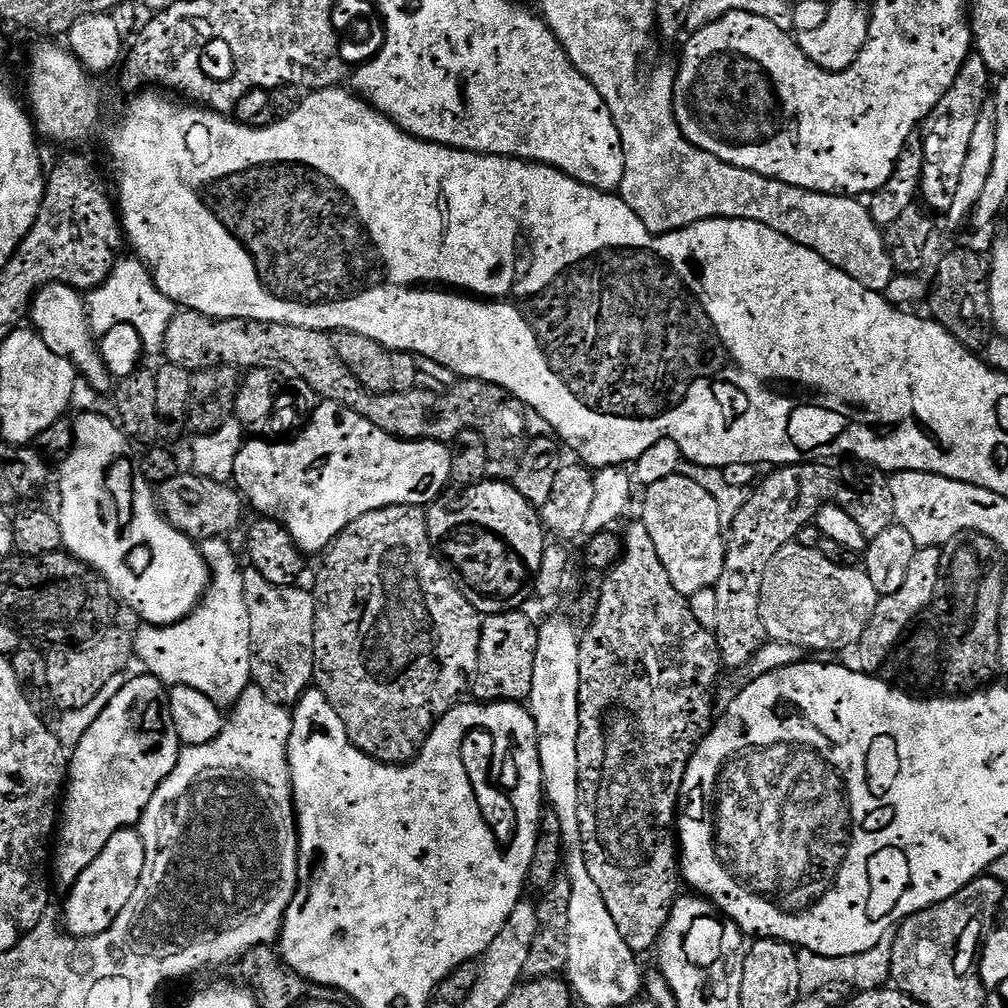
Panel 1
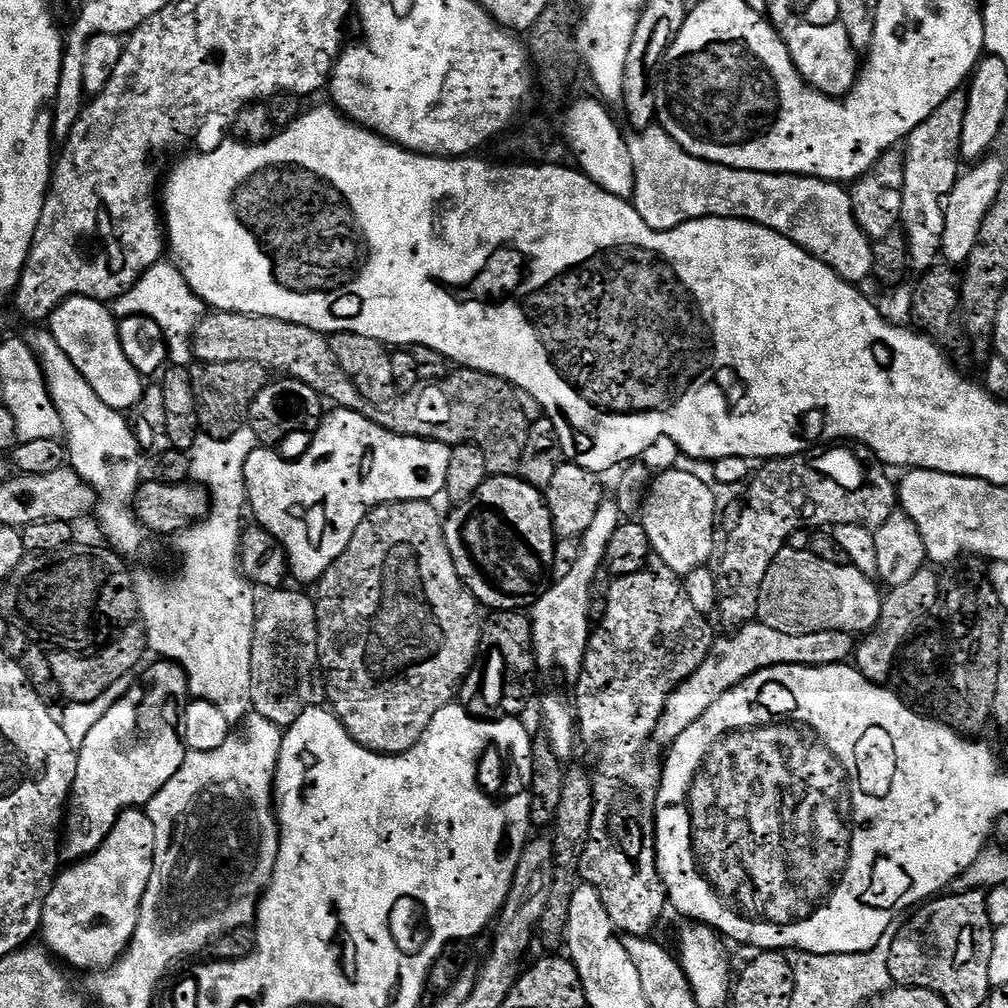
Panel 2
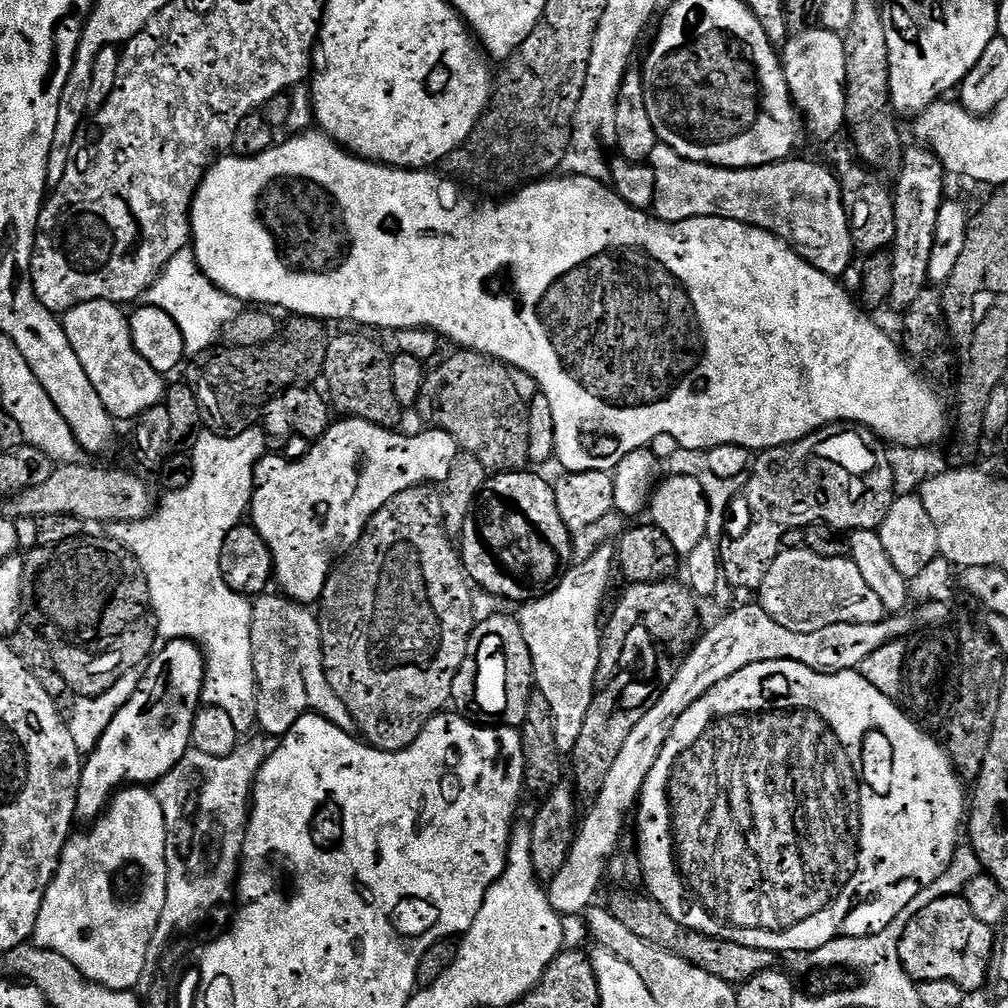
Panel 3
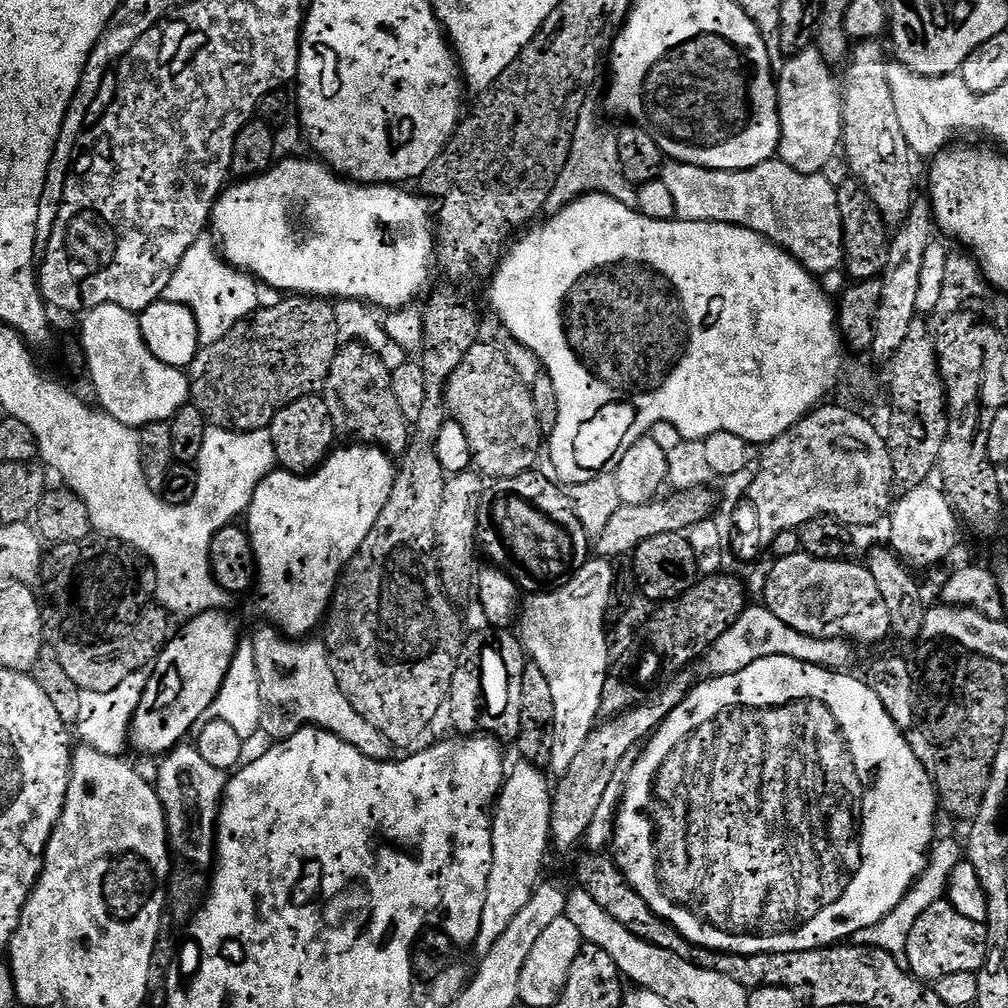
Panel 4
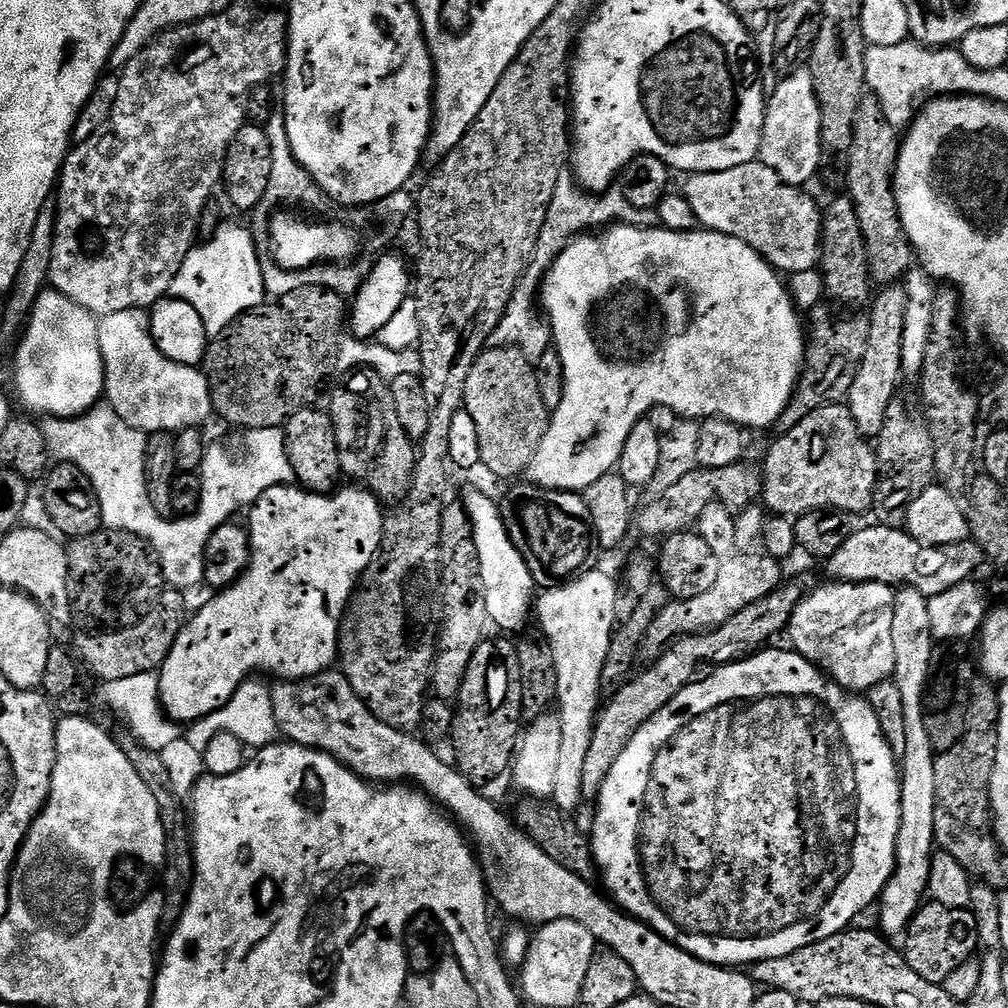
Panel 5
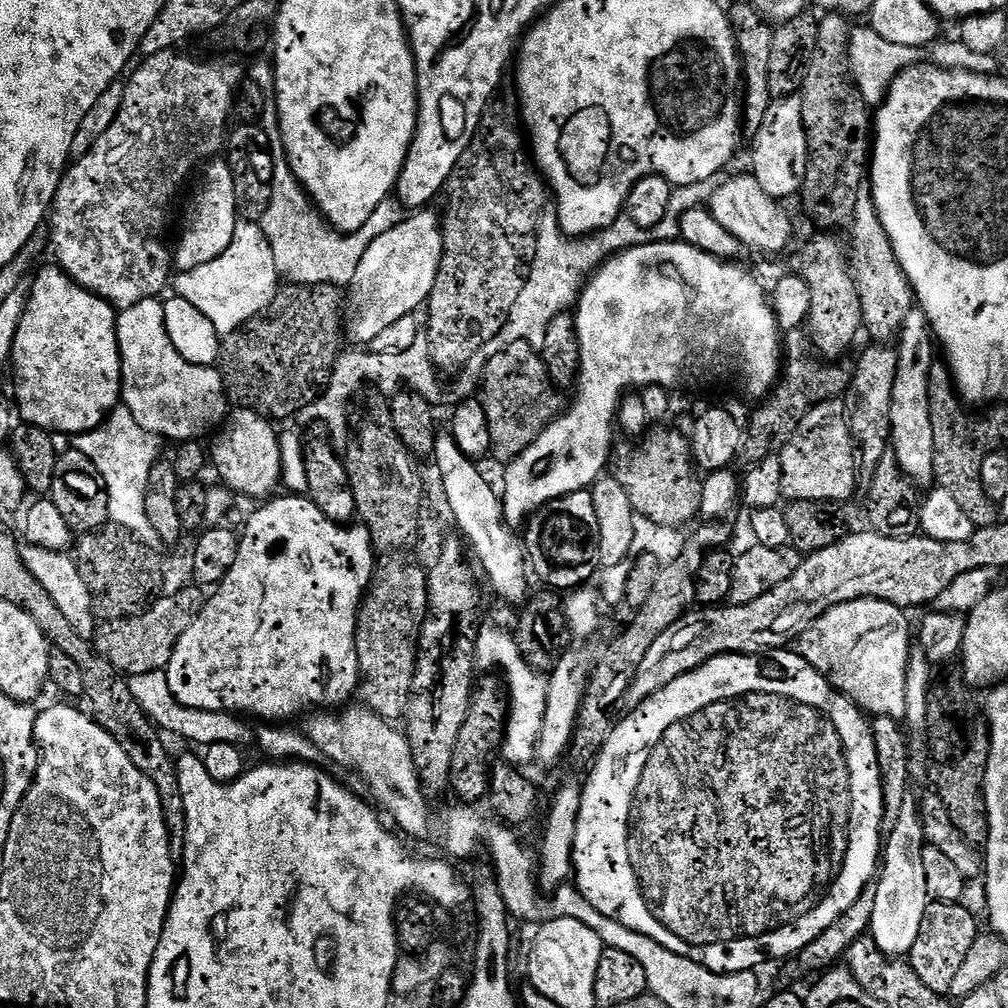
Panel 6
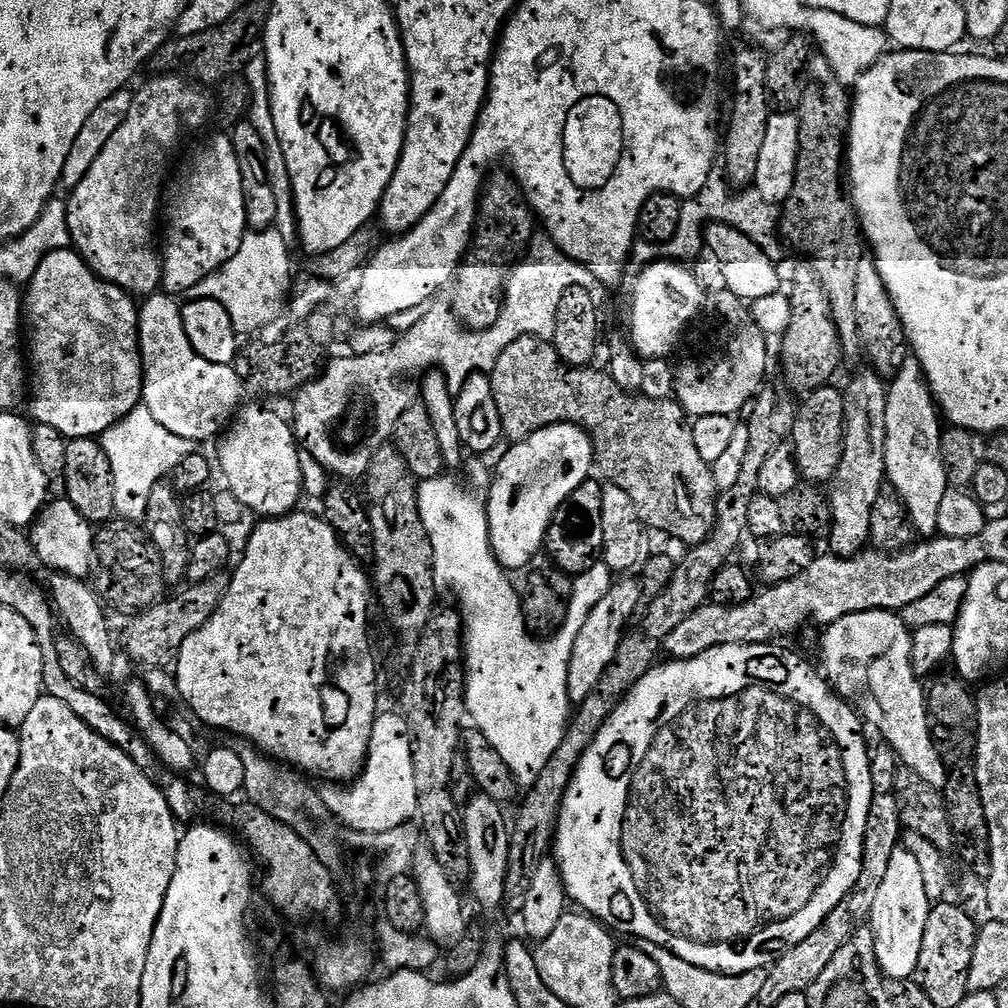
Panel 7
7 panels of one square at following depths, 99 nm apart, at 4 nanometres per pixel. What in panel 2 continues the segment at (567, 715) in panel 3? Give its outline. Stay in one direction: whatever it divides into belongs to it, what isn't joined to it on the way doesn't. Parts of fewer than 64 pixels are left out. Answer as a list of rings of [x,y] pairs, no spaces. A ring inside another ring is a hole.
[[[606,498],[602,506],[598,506],[598,514],[590,530],[586,530],[584,535],[579,537],[580,553],[574,566],[570,566],[566,578],[556,580],[532,605],[530,609],[532,650],[541,669],[561,668],[566,675],[576,678],[584,668],[590,635],[588,611],[592,608],[592,583],[595,582],[596,575],[602,572],[610,538],[614,538],[614,530],[618,530],[621,522],[620,508],[615,499]]]

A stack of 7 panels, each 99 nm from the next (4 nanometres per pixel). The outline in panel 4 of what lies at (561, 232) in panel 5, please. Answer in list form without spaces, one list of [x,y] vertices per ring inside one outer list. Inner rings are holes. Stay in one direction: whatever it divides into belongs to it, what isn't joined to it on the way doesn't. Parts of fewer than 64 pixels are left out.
[[[588,102],[578,114],[574,142],[570,146],[570,158],[566,158],[566,166],[562,166],[562,174],[558,174],[558,182],[548,199],[547,211],[555,214],[565,208],[567,204],[571,204],[573,200],[593,194],[609,196],[622,202],[622,206],[638,209],[638,191],[624,177],[622,162],[618,154],[616,132],[608,129],[600,121],[595,106],[592,105],[592,102]]]

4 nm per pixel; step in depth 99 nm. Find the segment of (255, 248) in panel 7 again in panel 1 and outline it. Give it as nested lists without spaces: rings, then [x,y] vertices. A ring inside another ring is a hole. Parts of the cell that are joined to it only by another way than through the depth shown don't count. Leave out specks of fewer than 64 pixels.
[[[121,257],[106,282],[91,289],[86,298],[89,311],[89,327],[95,335],[108,333],[114,326],[132,324],[143,340],[145,353],[152,356],[161,355],[164,351],[165,336],[172,322],[176,306],[168,299],[152,278],[144,262],[137,257]]]

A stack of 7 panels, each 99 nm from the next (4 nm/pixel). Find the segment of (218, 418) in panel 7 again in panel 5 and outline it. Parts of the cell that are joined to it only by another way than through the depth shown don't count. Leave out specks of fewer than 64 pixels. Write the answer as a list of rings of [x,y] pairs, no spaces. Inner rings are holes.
[[[131,308],[115,312],[100,320],[98,342],[102,346],[104,359],[104,396],[106,403],[131,428],[139,432],[151,434],[168,432],[175,434],[183,428],[200,428],[208,419],[213,419],[212,395],[208,379],[204,377],[199,367],[191,368],[185,364],[174,362],[158,350],[152,337],[152,321],[149,313],[143,308]]]

